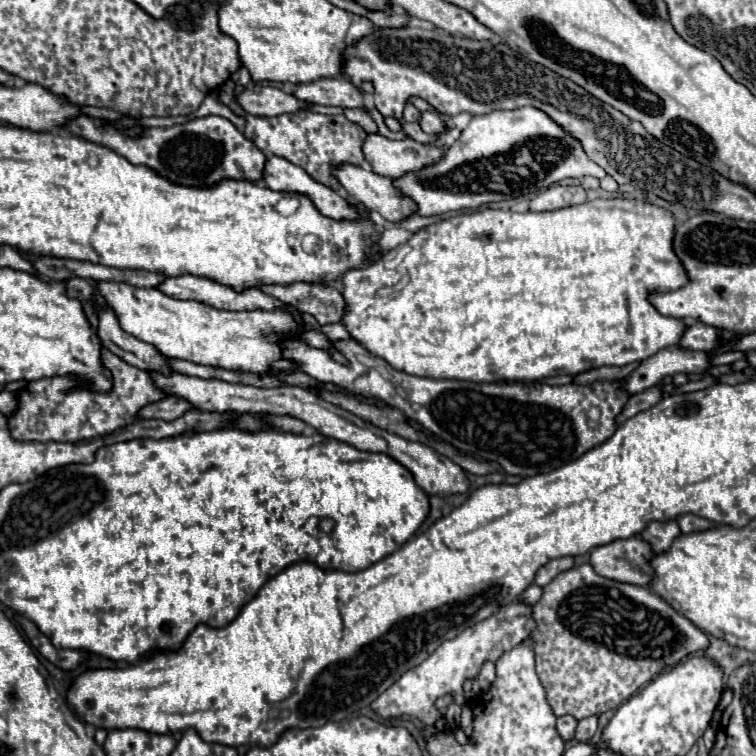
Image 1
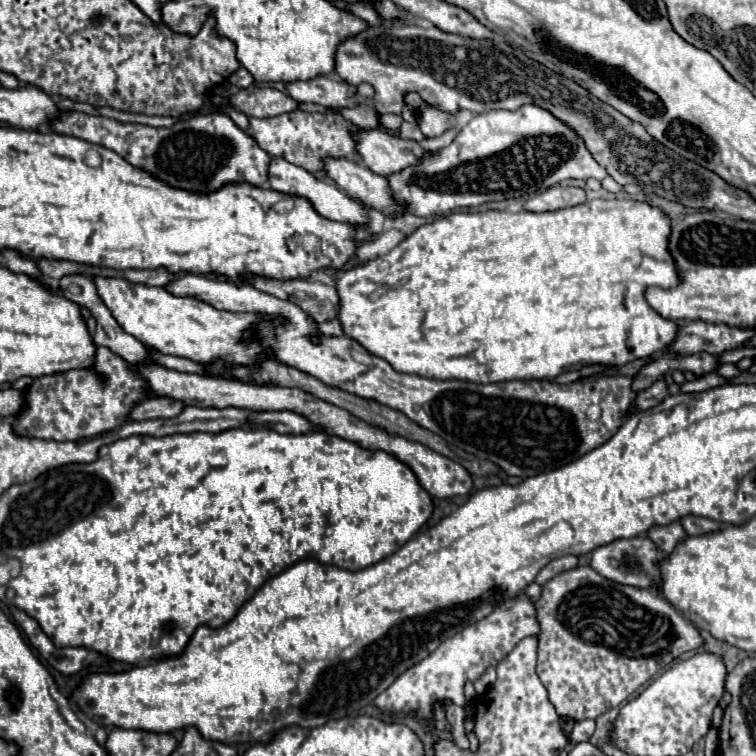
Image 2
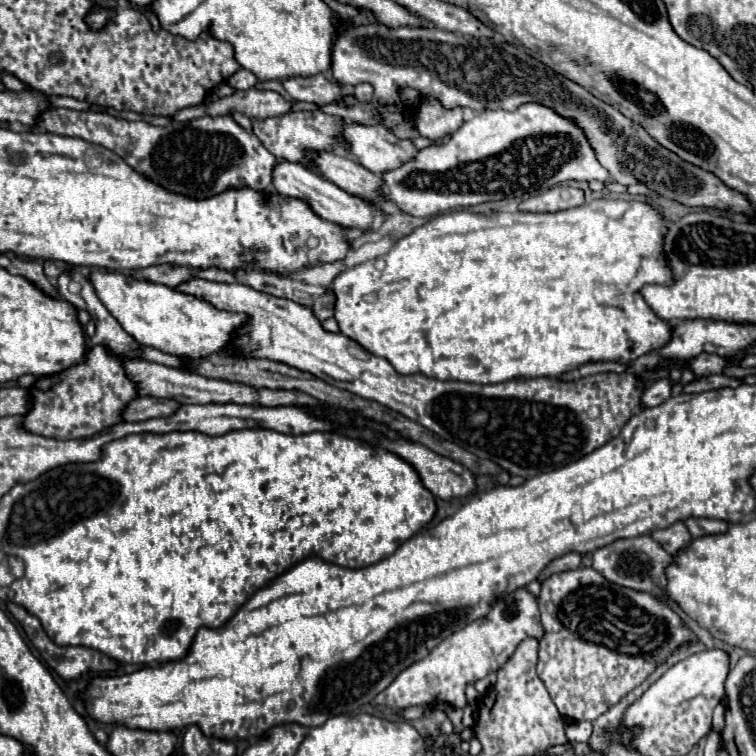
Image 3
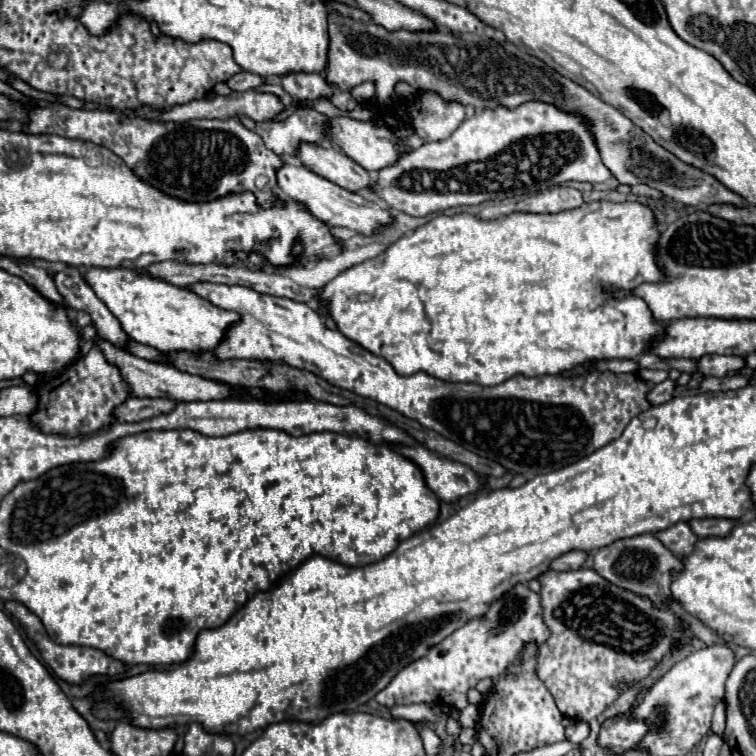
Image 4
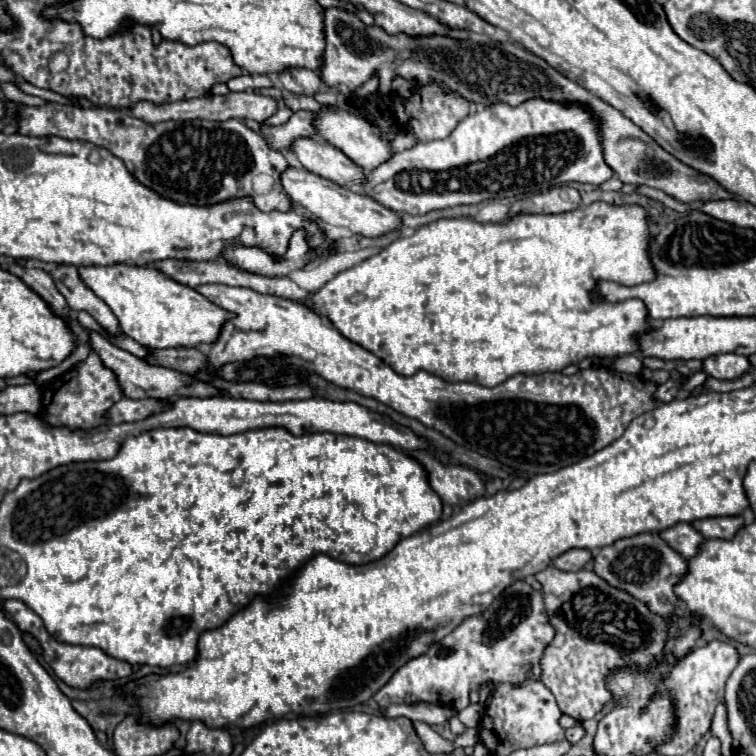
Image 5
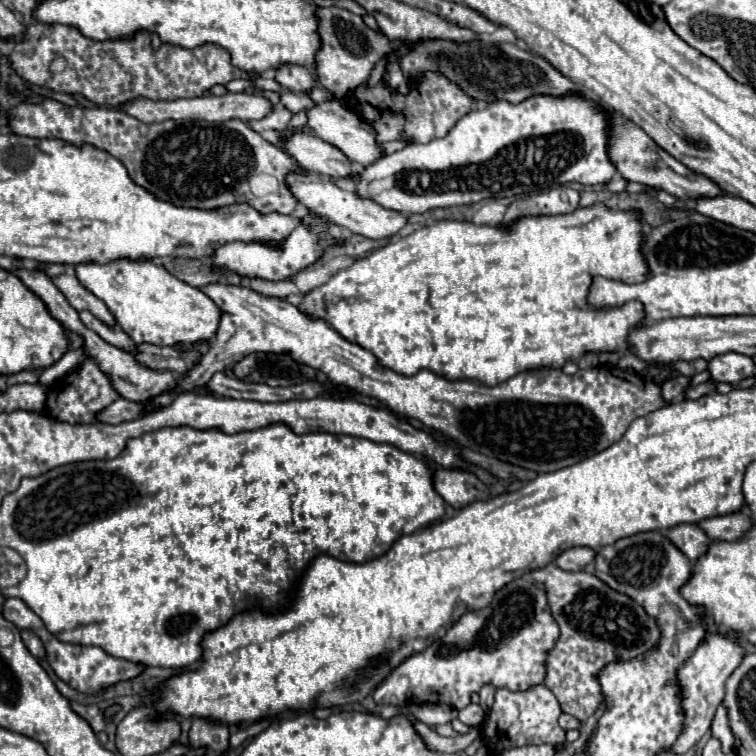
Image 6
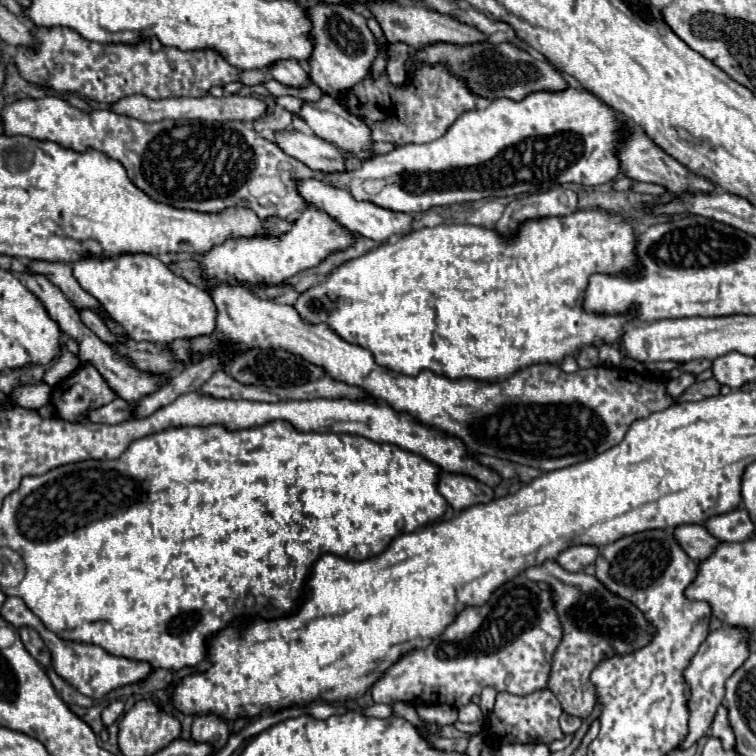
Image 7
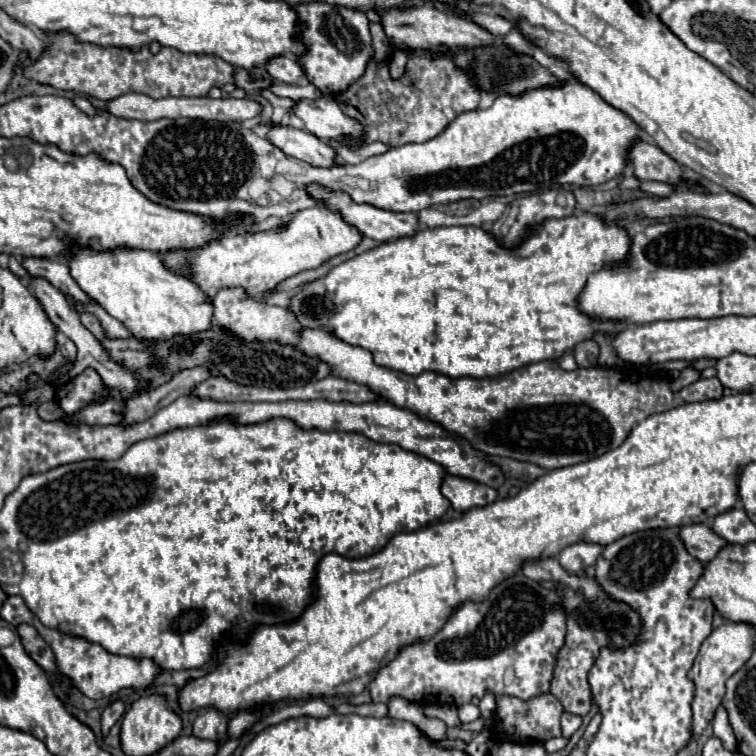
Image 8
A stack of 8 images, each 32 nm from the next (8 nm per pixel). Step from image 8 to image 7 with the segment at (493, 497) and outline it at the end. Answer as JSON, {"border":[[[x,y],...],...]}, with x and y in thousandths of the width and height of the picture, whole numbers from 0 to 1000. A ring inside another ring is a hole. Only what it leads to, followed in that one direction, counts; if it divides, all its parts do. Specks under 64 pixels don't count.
{"border":[[[585,624],[579,651],[593,661],[601,675],[614,675],[627,667],[646,667],[653,661],[653,648],[622,630]]]}

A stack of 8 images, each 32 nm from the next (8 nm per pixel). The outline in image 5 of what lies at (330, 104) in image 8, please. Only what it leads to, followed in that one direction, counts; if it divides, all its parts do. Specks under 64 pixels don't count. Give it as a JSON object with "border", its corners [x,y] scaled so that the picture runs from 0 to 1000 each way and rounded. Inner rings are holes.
{"border":[[[431,140],[421,148],[415,148],[415,156],[413,156],[413,167],[418,169],[418,177],[437,188],[439,193],[450,196],[466,214],[471,214],[474,220],[479,220],[479,225],[492,225],[497,222],[500,217],[505,217],[508,212],[513,212],[519,204],[516,204],[516,193],[513,193],[513,185],[505,185],[503,183],[503,175],[495,164],[489,164],[487,159],[471,153],[468,148],[460,148],[460,146],[452,146],[447,140]]]}

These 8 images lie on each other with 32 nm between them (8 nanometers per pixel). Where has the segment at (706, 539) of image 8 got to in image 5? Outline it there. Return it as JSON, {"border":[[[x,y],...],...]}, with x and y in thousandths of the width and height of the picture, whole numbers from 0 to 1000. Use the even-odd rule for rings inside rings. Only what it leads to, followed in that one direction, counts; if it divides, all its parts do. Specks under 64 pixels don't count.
{"border":[[[905,690],[878,701],[876,712],[894,730],[899,730],[907,741],[921,735],[921,730],[926,730],[926,720],[931,720],[931,714],[934,714],[931,709],[926,709],[926,704],[921,704],[921,698],[915,698],[915,693],[905,693]]]}

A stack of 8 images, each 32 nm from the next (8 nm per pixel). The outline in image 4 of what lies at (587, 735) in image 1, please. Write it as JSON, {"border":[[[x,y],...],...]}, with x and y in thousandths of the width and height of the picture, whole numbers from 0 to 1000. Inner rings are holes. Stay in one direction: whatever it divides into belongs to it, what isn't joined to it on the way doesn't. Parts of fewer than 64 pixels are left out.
{"border":[[[759,955],[757,960],[749,963],[749,976],[751,976],[757,984],[770,981],[775,974],[778,974],[778,958],[775,958],[775,955]]]}

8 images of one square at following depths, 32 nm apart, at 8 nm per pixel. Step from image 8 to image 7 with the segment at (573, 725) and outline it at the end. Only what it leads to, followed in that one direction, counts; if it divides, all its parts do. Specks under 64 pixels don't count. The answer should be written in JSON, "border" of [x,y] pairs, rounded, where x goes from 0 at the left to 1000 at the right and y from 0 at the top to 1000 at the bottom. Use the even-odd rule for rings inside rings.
{"border":[[[746,944],[746,947],[749,950],[743,952],[743,968],[746,968],[746,974],[754,974],[754,971],[759,971],[767,963],[770,952],[762,950],[762,947],[751,947],[751,944]]]}

